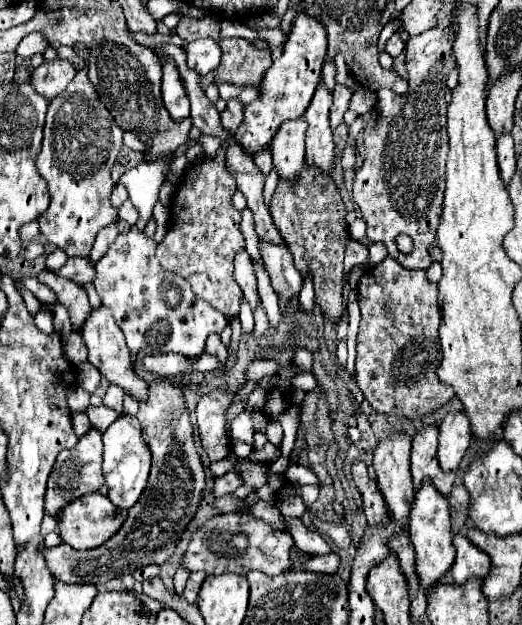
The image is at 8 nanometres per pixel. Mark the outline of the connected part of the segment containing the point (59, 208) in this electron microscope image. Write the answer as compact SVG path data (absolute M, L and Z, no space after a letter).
M75 44L73 50L81 60L85 60L85 66L77 72L67 90L51 100L47 110L43 148L37 158L37 172L47 182L51 204L47 212L39 216L39 224L41 234L47 238L47 242L61 248L69 258L87 258L97 232L117 220L117 210L109 200L113 192L111 166L115 164L117 152L123 144L123 134L99 100L87 76L89 48L85 44Z

